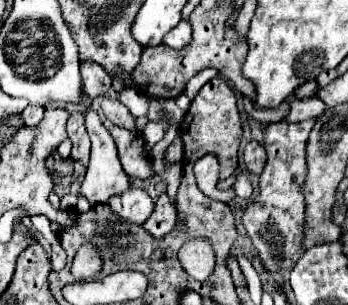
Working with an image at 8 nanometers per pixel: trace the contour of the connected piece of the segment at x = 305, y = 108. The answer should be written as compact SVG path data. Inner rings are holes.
M311 96L307 100L287 100L291 104L291 112L285 120L307 120L307 118L319 118L327 106L317 98L317 96Z

